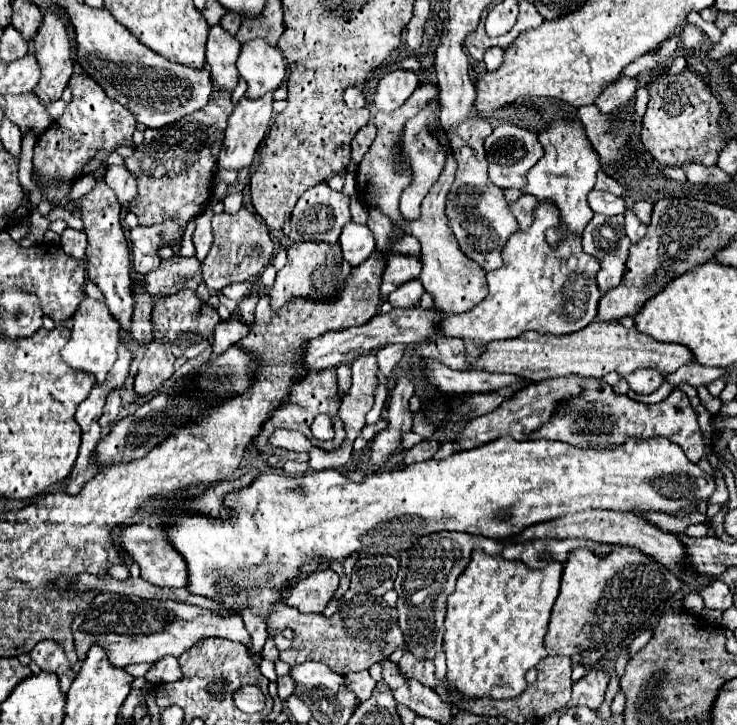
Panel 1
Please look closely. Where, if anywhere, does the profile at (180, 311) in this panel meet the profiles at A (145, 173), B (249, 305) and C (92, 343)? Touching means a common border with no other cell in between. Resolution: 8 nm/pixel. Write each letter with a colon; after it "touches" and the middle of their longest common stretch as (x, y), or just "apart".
A: apart
B: apart
C: apart

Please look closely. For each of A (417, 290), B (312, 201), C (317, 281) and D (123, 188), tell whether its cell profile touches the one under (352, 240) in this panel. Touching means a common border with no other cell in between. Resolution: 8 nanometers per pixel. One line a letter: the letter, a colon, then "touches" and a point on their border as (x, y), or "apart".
A: apart
B: touches (342, 230)
C: touches (343, 255)
D: apart

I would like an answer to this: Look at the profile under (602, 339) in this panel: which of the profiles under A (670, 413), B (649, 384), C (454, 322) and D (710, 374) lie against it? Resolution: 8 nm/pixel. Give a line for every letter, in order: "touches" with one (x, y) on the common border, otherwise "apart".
A: touches (592, 377)
B: touches (646, 367)
C: touches (533, 332)
D: touches (678, 368)

